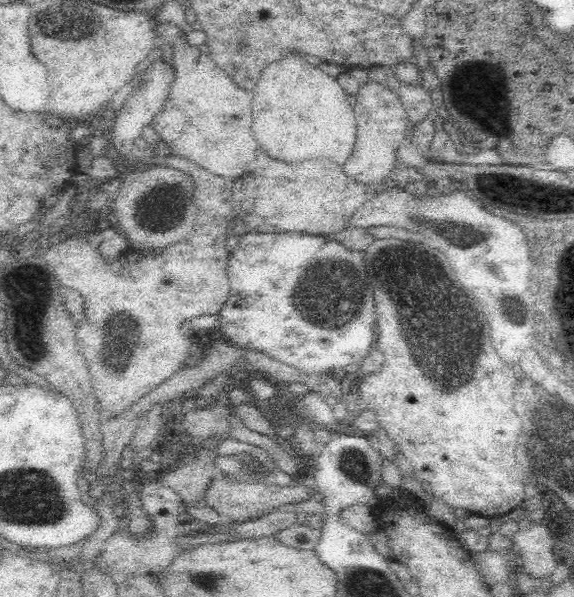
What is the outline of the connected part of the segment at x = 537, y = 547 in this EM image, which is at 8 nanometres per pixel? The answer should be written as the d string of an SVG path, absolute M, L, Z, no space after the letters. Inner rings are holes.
M531 523L526 530L519 530L512 537L513 551L520 554L519 568L540 581L550 577L558 561L552 551L558 537L544 524Z

